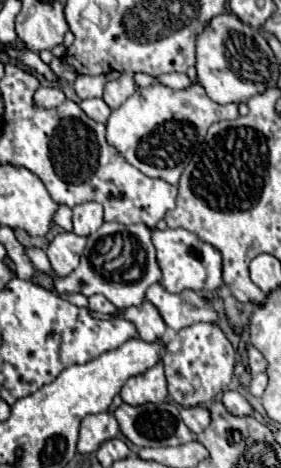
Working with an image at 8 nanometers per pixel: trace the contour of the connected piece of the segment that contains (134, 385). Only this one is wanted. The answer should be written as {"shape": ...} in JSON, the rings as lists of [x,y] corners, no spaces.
{"shape":[[[157,362],[153,368],[149,368],[147,372],[133,376],[125,382],[125,386],[121,388],[121,398],[127,404],[159,404],[167,398],[167,386],[165,386],[165,372],[163,372],[163,364]]]}

